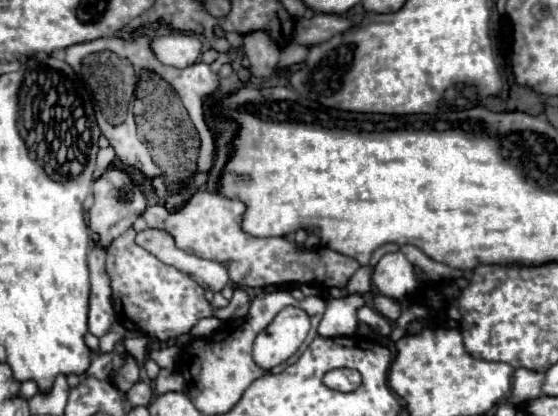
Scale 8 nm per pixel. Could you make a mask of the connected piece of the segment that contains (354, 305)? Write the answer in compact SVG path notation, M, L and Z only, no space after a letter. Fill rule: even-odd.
M349 295L345 299L331 299L327 303L325 315L319 323L319 335L329 337L351 337L359 327L357 311L365 307L363 295Z

